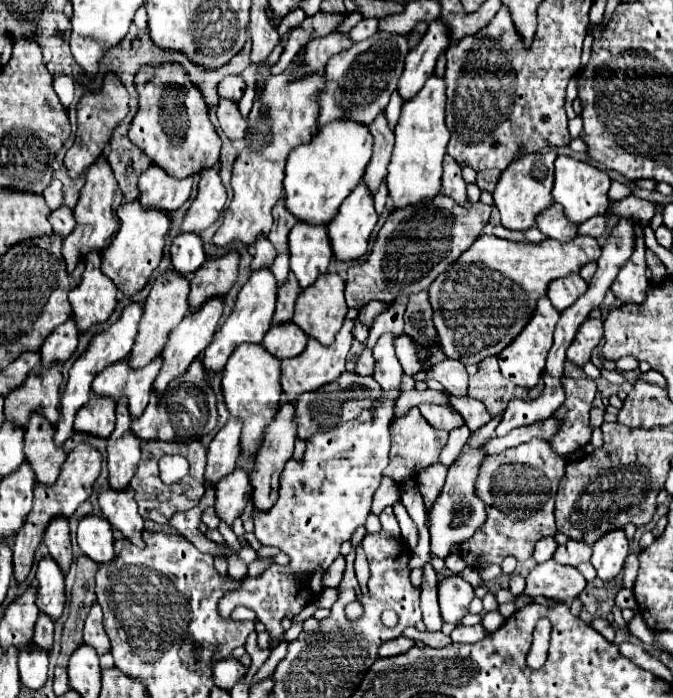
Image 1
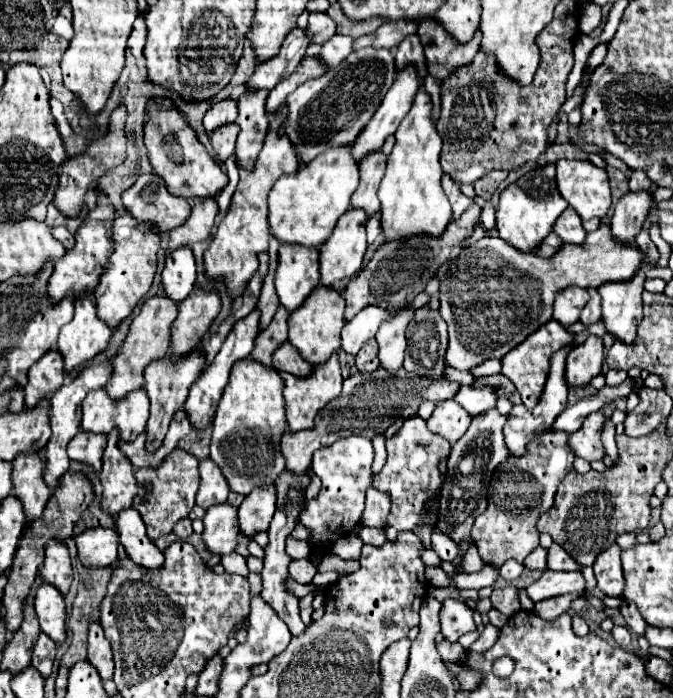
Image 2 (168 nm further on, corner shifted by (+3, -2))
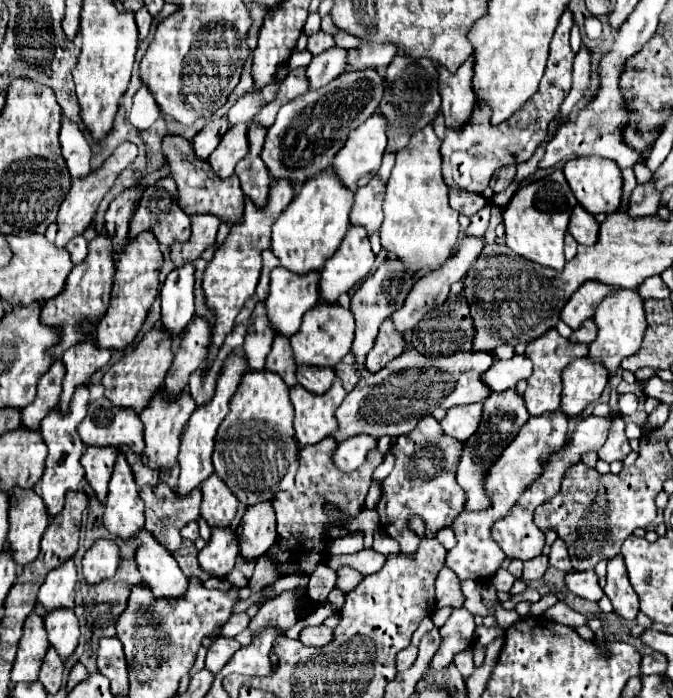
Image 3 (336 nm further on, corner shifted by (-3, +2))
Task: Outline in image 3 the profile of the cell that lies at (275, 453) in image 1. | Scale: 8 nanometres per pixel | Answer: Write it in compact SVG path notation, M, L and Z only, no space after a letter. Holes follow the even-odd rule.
M270 502L248 506L246 514L236 528L238 548L244 560L256 560L264 556L276 542L276 516Z

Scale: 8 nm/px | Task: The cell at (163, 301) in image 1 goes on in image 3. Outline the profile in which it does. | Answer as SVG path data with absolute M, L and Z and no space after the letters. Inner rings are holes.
M152 328L142 342L134 348L134 352L126 354L122 360L118 360L102 378L104 396L118 408L128 408L132 412L144 410L148 402L152 402L154 394L164 386L164 378L168 374L168 368L172 364L174 352L172 352L172 338L162 328Z

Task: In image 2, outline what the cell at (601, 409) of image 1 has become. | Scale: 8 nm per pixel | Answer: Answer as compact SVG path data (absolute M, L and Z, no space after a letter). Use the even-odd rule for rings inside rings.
M607 418L604 429L601 433L601 440L606 454L610 456L613 462L618 460L618 448L616 444L615 425Z

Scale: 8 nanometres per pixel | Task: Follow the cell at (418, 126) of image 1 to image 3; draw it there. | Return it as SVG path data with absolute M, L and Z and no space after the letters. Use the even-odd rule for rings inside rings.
M426 126L424 130L412 134L407 148L396 154L396 164L392 168L390 180L386 182L382 210L384 210L384 222L380 226L380 244L390 256L402 260L408 272L422 274L422 272L436 270L452 256L458 240L460 224L458 224L456 210L452 210L448 204L448 186L442 180L440 140L434 134L432 126Z

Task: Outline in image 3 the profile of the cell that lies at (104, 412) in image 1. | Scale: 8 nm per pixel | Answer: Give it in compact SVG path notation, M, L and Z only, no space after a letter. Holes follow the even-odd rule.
M88 446L84 456L80 458L84 466L84 474L88 484L92 486L98 502L106 502L108 494L108 482L116 464L116 450L114 448L94 448Z

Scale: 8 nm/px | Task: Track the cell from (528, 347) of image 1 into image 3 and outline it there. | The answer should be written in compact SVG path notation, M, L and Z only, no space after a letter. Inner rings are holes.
M556 328L548 330L548 334L542 334L536 338L536 342L530 342L526 348L526 358L534 362L534 372L528 378L528 388L524 392L526 408L530 416L542 416L544 412L556 412L560 408L560 392L562 392L562 370L576 358L584 358L588 354L586 344L570 344L566 338L562 338Z

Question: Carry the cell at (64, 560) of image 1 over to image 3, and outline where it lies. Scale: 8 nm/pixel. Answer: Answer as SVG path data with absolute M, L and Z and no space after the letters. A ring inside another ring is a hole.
M72 560L64 562L56 570L48 572L44 584L40 586L40 594L38 594L38 602L46 610L42 614L42 618L48 612L58 610L58 608L74 608L76 582L78 582L78 574L76 574L76 566Z

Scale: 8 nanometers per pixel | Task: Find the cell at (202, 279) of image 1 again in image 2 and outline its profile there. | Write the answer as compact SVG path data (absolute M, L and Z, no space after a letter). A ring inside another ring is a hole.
M192 290L178 304L178 318L172 324L172 358L180 358L194 350L202 340L212 320L220 312L220 294L218 290Z

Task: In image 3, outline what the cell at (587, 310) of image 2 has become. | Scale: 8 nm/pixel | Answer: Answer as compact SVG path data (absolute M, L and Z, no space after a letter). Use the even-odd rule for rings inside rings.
M586 320L586 322L582 324L580 330L572 332L572 336L568 338L568 342L578 342L578 344L582 342L582 344L590 344L594 338L596 338L596 326L594 326L592 320Z

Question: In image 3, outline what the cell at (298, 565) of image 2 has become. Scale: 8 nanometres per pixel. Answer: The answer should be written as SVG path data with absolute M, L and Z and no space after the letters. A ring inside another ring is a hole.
M316 566L316 570L310 576L308 582L308 596L314 602L324 602L328 598L328 594L336 588L336 570L332 570L330 566Z

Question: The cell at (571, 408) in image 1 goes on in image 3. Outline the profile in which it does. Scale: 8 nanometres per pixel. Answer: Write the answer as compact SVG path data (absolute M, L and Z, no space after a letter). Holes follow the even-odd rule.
M614 418L612 426L610 426L608 440L598 450L598 456L604 462L614 462L614 460L624 460L628 454L630 454L630 440L624 434L624 420Z

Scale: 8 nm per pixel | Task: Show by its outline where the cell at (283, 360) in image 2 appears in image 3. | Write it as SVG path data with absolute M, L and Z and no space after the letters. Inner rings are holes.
M302 366L296 372L298 384L302 384L306 390L312 394L326 394L336 378L334 368L312 368L312 366Z

